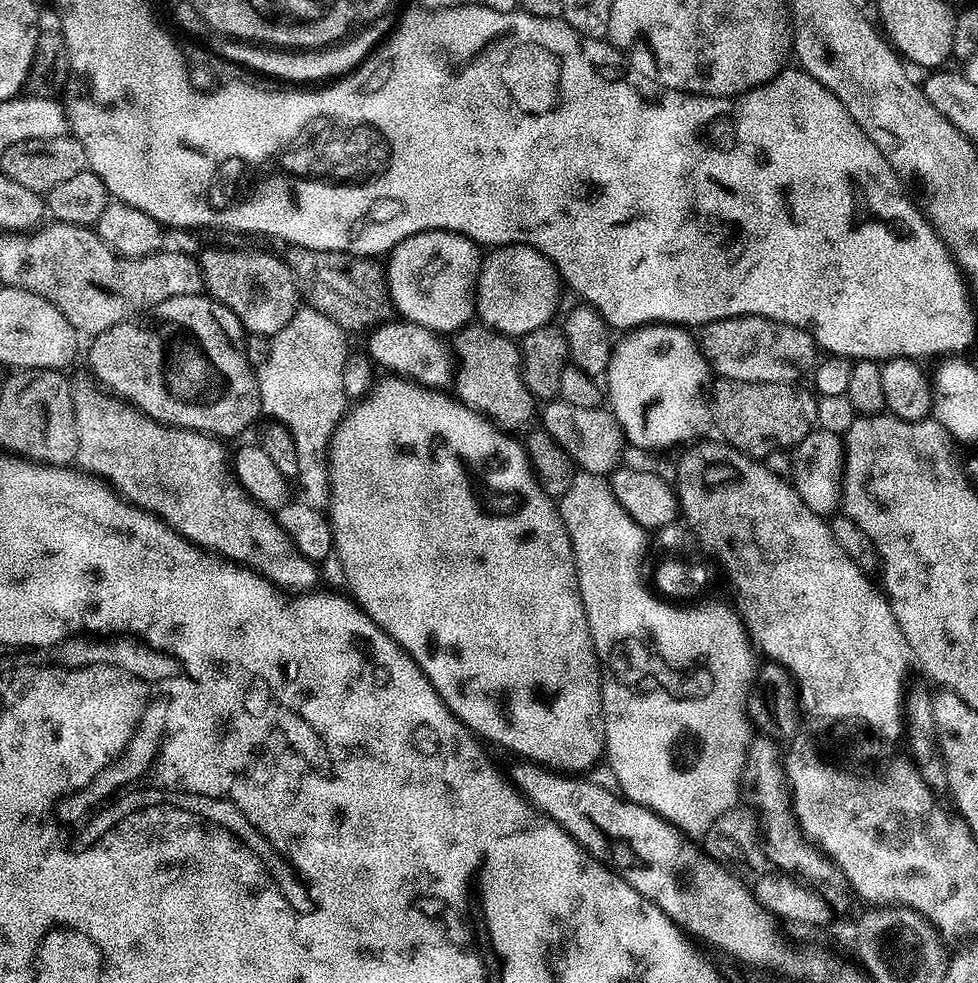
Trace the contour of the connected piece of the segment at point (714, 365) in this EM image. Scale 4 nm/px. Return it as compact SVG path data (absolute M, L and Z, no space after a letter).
M735 316L703 325L698 332L698 343L708 359L709 369L726 380L790 384L799 381L799 376L807 377L818 363L818 349L810 333L761 316Z

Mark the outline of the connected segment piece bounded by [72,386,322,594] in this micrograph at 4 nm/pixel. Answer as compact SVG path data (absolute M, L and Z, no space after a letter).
M91 386L92 388L73 387L72 397L74 398L74 418L78 426L78 450L76 451L75 467L79 471L96 477L97 480L104 481L117 496L128 501L135 508L142 509L143 512L150 513L151 516L157 516L163 524L167 524L169 528L174 529L180 536L184 536L192 544L204 549L205 552L212 553L213 556L221 557L225 560L230 560L234 564L240 564L244 568L249 568L251 572L256 572L260 576L276 585L277 588L288 594L308 594L313 591L312 588L316 583L321 583L322 572L313 561L307 560L306 557L300 554L300 551L294 546L292 539L282 530L279 523L276 521L275 515L269 509L257 504L251 496L245 492L230 467L229 453L224 453L224 448L219 439L214 436L209 436L205 432L192 432L189 428L171 428L168 424L159 424L156 420L150 419L144 412L140 412L132 404L127 404L120 397L109 394L105 389L99 386Z

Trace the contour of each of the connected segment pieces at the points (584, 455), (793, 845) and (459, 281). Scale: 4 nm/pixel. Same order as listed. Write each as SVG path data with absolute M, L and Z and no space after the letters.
M557 398L547 401L541 408L544 409L538 412L539 427L550 434L550 438L554 438L562 450L566 450L579 471L607 477L621 463L620 451L626 448L626 441L618 422L607 407L570 406L570 402Z
M760 734L748 747L746 762L740 775L740 800L754 813L758 821L758 832L762 839L762 849L767 863L781 873L797 872L808 880L820 880L824 872L833 871L834 865L808 838L800 831L800 824L790 805L790 793L784 774L782 752L767 735Z
M419 232L398 242L387 253L386 296L397 317L418 326L426 326L431 332L455 334L473 319L476 307L476 279L482 263L482 248L473 240L456 232Z

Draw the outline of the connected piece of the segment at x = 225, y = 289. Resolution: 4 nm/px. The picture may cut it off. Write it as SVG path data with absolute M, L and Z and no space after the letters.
M208 248L199 253L198 259L207 295L231 310L242 322L245 333L274 337L295 314L296 280L279 255L271 256L260 248Z

